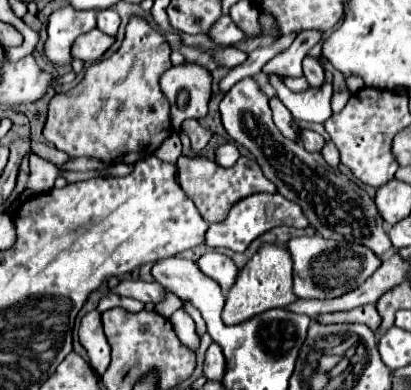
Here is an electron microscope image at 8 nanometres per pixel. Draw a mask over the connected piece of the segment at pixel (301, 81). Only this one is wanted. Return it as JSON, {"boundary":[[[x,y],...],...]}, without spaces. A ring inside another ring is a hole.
{"boundary":[[[283,76],[281,82],[283,82],[289,90],[293,90],[293,92],[303,92],[303,90],[309,88],[309,84],[305,82],[305,78],[291,78],[291,76]]]}

